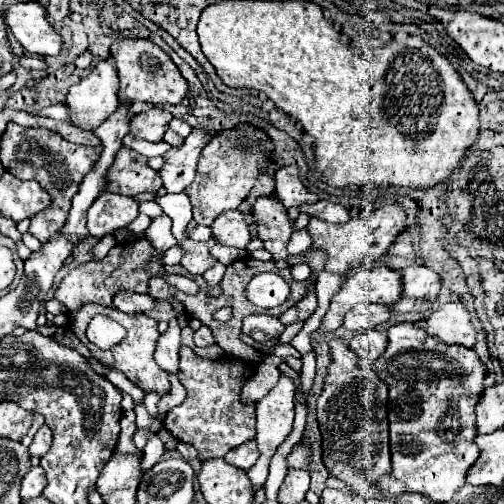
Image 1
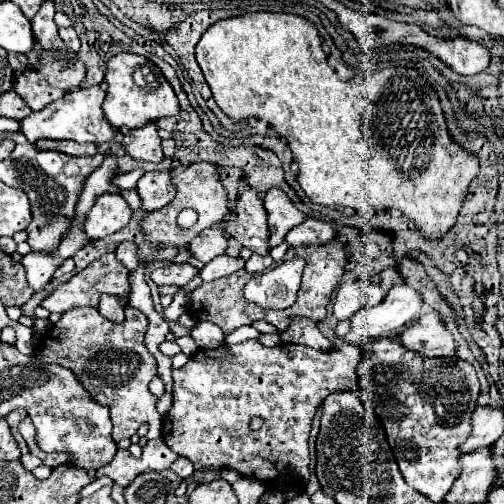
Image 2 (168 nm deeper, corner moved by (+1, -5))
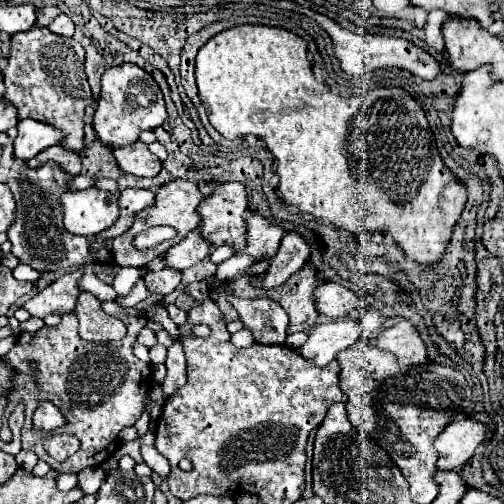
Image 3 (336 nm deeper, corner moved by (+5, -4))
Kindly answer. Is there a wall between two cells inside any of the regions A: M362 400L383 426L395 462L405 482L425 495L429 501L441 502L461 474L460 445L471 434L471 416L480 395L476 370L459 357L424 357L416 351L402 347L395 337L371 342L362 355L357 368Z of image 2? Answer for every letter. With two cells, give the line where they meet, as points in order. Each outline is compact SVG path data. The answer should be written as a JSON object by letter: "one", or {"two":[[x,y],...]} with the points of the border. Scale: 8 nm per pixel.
{"A":"one"}

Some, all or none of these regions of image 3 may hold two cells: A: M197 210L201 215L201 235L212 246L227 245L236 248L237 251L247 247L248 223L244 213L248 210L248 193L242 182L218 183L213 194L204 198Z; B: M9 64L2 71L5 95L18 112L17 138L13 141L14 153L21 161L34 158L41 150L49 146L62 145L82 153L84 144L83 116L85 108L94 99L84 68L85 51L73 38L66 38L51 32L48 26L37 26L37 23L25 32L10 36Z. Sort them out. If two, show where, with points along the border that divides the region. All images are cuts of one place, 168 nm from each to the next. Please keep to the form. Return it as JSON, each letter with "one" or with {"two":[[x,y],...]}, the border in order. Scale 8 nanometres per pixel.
{"A":"one","B":{"two":[[19,120],[22,117],[32,117],[43,122],[52,123],[65,133],[64,143]]}}

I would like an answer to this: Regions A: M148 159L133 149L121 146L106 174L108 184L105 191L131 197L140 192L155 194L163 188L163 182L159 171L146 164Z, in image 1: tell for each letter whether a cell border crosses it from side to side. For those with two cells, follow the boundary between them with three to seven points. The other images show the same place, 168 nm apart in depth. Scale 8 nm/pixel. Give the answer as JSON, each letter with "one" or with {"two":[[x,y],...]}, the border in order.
{"A":"one"}

